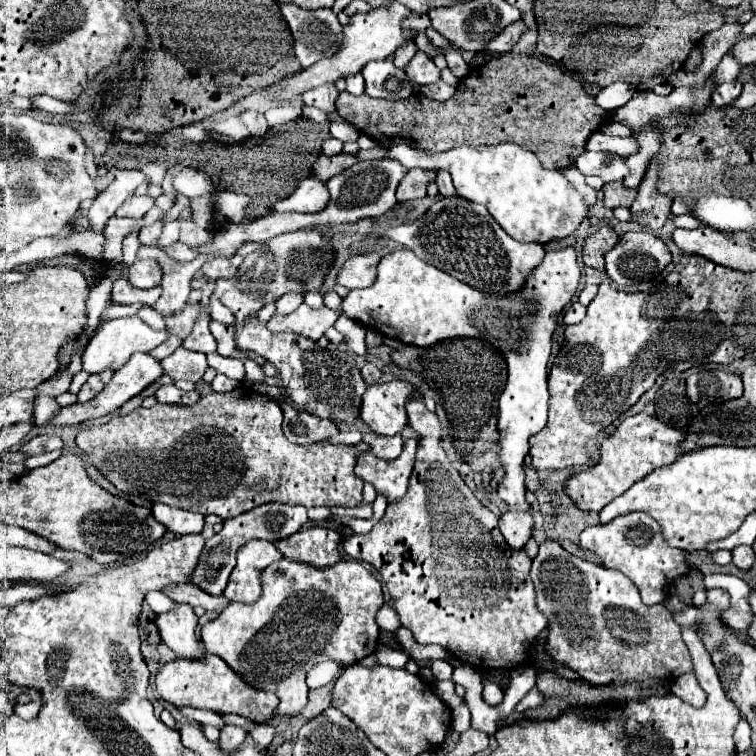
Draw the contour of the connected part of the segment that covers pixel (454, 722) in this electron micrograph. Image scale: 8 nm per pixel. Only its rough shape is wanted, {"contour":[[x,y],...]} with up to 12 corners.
{"contour":[[465,703],[451,711],[451,727],[457,733],[467,731],[471,713]]}

